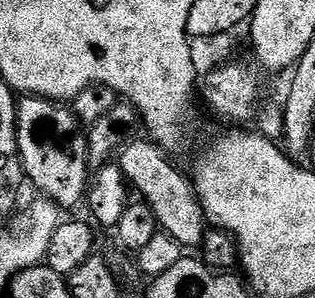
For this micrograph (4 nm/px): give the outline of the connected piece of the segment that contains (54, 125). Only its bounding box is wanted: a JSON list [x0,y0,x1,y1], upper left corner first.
[17,95,88,210]

